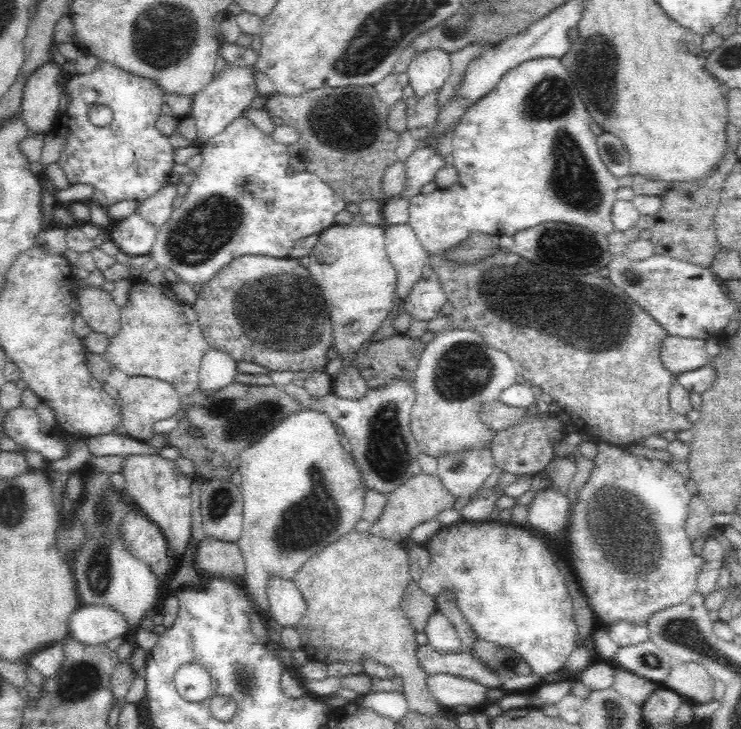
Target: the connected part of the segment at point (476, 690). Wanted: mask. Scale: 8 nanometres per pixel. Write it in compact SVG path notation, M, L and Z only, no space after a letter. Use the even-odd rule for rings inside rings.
M448 673L428 675L427 686L441 707L474 707L494 696L483 684Z

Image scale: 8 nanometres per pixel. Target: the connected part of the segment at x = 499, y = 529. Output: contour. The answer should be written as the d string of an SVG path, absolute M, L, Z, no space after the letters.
M489 519L486 521L462 521L459 520L456 524L449 527L442 527L437 533L434 533L425 543L424 548L429 553L431 562L421 574L420 580L418 580L418 586L427 595L436 597L440 592L454 592L456 596L456 605L458 605L461 613L466 617L468 623L472 625L473 631L482 640L490 642L498 646L504 646L506 648L511 648L516 651L522 658L531 666L531 672L537 674L538 676L544 677L551 672L557 672L566 664L568 656L572 656L576 647L576 632L578 632L578 627L573 618L573 598L569 593L568 587L565 583L565 578L563 574L559 571L559 568L554 562L552 554L544 547L544 544L540 542L537 538L532 536L532 533L528 528L524 526L515 525L512 522L502 523L496 521L495 519Z

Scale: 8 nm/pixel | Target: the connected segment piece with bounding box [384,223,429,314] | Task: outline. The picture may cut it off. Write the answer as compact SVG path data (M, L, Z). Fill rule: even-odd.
M390 224L384 227L385 229L385 249L393 267L397 272L397 288L399 306L398 314L403 312L403 300L405 296L411 291L412 285L418 280L422 279L422 268L429 264L428 254L424 247L420 244L416 233L411 226L406 224Z

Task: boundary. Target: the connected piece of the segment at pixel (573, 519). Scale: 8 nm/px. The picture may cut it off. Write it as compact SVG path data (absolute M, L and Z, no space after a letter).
M598 440L597 450L598 455L593 460L594 466L590 478L588 478L588 482L582 486L582 490L578 492L576 502L571 504L571 511L569 512L567 520L567 529L565 530L566 556L573 572L579 580L581 589L586 595L588 604L594 613L596 625L608 627L616 622L629 622L630 624L644 625L655 612L676 606L696 592L696 576L701 571L703 557L702 555L694 555L691 546L692 541L685 531L690 498L692 498L693 495L690 494L688 488L686 488L687 482L671 468L669 463L628 455L620 452L618 448L608 447L604 445L602 441Z

